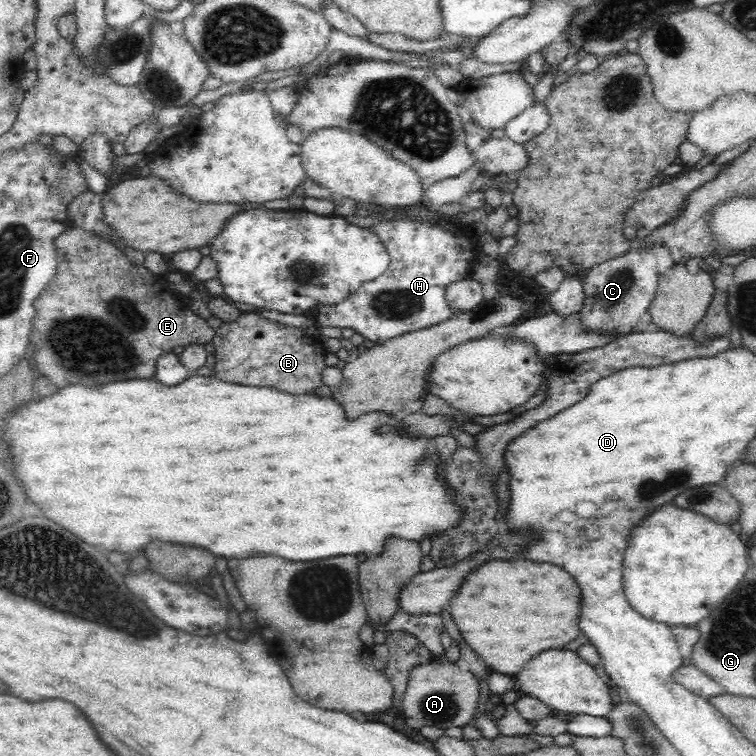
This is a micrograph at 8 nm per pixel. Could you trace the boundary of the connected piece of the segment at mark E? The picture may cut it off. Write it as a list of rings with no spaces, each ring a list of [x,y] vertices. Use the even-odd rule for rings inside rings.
[[[71,226],[66,229],[60,236],[54,240],[56,245],[56,253],[58,255],[57,273],[54,273],[52,280],[42,290],[42,294],[34,300],[34,307],[36,307],[36,313],[34,313],[32,320],[32,329],[30,329],[30,340],[34,342],[34,349],[32,354],[33,364],[36,367],[38,374],[44,374],[50,377],[50,380],[57,386],[62,388],[68,385],[84,384],[84,386],[94,386],[94,384],[102,384],[102,382],[114,382],[114,380],[132,380],[132,378],[154,378],[156,364],[158,358],[162,355],[173,353],[176,347],[186,347],[192,344],[202,345],[213,342],[215,336],[215,330],[210,328],[207,320],[204,320],[198,315],[195,315],[190,310],[189,306],[180,298],[175,302],[175,297],[178,297],[178,293],[174,294],[170,298],[164,296],[148,296],[148,294],[154,294],[154,292],[162,292],[160,288],[154,290],[160,282],[166,282],[162,276],[152,274],[144,268],[134,268],[128,264],[128,260],[124,258],[124,255],[118,254],[119,250],[116,250],[112,243],[98,238],[92,232],[82,230],[80,227]]]

